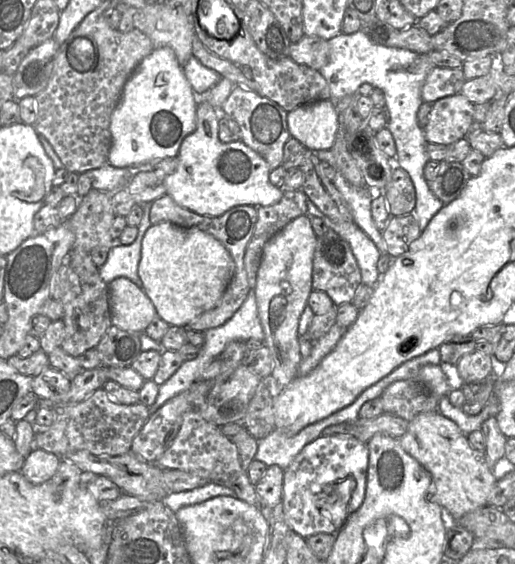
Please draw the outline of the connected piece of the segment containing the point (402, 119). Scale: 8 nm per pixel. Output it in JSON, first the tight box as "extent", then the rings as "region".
{"extent":[319,28,444,231],"region":[[[360,28],[352,34],[339,33],[329,42],[328,63],[319,71],[326,80],[331,97],[338,100],[345,96],[357,94],[358,88],[368,83],[383,91],[385,110],[387,113],[386,128],[391,132],[395,145],[395,167],[400,167],[409,174],[416,193],[416,203],[411,214],[418,221],[423,231],[430,220],[444,204],[436,198],[429,189],[429,183],[423,175],[424,167],[429,161],[426,146],[427,141],[417,122],[417,112],[423,103],[421,89],[429,72],[434,67],[426,54],[419,54],[408,49],[386,47],[372,41]]]}

